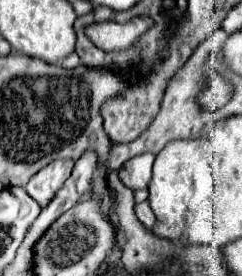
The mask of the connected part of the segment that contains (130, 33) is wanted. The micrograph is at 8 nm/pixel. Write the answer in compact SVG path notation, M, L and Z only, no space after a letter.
M135 16L125 24L119 22L95 22L85 28L89 40L103 50L123 50L135 44L135 40L154 25L148 16Z

